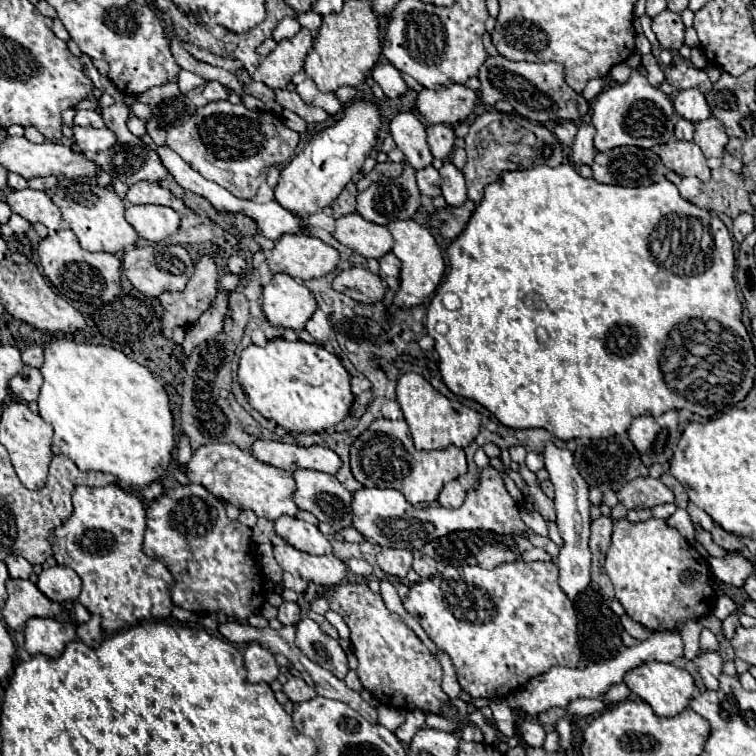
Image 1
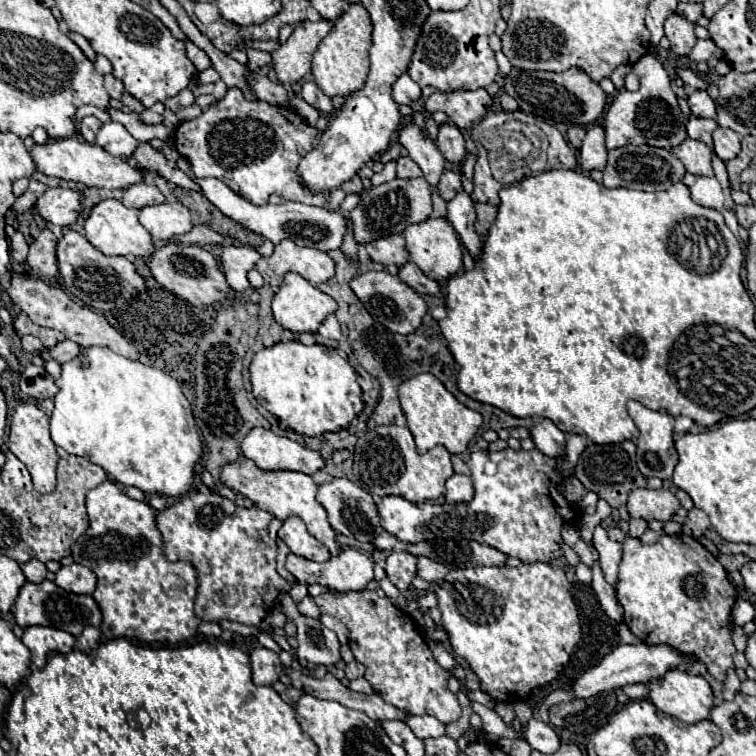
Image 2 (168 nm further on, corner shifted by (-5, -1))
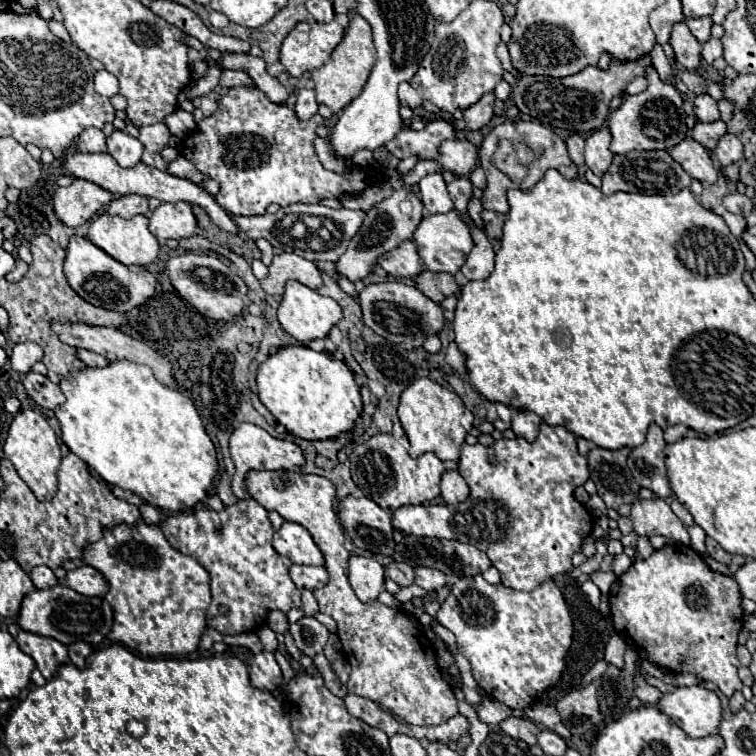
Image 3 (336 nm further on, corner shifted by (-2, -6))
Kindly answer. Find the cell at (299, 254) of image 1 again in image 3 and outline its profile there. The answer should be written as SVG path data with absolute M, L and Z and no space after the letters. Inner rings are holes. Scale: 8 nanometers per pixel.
M281 253L273 257L273 263L269 265L269 275L261 281L261 287L265 293L281 299L283 285L289 279L295 279L311 289L319 289L323 285L321 271L313 261L307 261L295 253Z

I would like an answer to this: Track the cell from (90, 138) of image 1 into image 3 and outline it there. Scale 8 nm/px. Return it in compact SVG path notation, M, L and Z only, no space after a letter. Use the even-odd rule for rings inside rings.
M115 129L109 137L107 137L107 149L109 155L121 165L121 167L133 167L141 161L141 153L143 153L143 145L139 143L139 139Z

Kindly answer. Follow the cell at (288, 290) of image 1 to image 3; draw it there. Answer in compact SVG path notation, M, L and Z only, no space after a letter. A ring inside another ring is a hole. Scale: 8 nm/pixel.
M287 281L285 295L283 295L279 309L277 309L277 319L289 335L293 335L301 343L307 343L311 339L325 339L327 337L329 329L335 323L339 323L339 319L341 319L341 307L331 297L323 297L317 291L301 285L299 281Z

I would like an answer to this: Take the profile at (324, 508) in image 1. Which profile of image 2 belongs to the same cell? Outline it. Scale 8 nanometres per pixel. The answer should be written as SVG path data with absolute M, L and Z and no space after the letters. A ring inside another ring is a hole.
M334 478L332 482L322 484L318 488L316 500L326 508L332 528L336 532L344 534L344 536L354 536L360 542L372 542L374 536L384 532L384 528L380 524L380 518L378 518L378 510L376 510L374 498L366 490L362 490L360 486L350 482L348 478ZM366 532L368 532L368 536L366 536Z

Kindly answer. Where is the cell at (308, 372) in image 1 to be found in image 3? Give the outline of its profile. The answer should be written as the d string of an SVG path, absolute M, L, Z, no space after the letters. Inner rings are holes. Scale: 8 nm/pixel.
M289 345L271 355L257 369L257 395L271 415L291 435L317 441L349 431L361 415L361 393L351 369L329 353L317 353L305 345Z

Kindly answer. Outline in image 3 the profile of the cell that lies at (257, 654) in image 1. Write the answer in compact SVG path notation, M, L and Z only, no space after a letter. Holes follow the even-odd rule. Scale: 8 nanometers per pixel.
M261 651L259 655L255 655L251 659L249 677L251 677L251 683L261 691L273 691L275 687L279 687L283 683L281 669L279 669L273 653L269 653L269 651Z

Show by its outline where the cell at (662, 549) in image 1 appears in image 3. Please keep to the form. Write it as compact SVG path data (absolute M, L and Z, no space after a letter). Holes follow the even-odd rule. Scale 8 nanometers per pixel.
M665 545L651 557L635 561L609 591L613 627L641 659L671 669L695 673L715 683L731 697L743 687L737 677L737 633L743 625L741 593L733 577L713 571L689 545Z

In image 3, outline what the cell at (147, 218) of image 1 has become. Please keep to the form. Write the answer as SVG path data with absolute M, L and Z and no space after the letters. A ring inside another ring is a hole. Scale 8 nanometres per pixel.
M161 203L149 215L149 231L159 239L183 239L191 237L197 229L195 215L189 203Z

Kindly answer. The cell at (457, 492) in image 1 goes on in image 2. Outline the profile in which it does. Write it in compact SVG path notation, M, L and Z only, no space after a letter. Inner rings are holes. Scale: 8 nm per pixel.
M452 474L446 480L446 502L448 504L458 504L458 502L470 502L474 496L474 488L472 488L472 480L470 476L464 474Z

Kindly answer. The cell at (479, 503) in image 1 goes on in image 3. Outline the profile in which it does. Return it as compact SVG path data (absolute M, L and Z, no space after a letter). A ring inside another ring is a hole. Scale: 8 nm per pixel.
M541 425L539 437L533 443L525 443L525 439L499 439L491 449L477 445L463 445L459 471L463 473L471 495L465 503L453 505L407 505L393 511L393 529L415 535L415 537L437 537L437 539L453 539L461 543L469 543L487 553L493 567L501 573L501 583L505 587L515 587L519 591L531 591L539 583L551 579L557 573L567 573L573 569L571 555L581 551L581 541L585 535L593 531L593 517L589 511L573 497L573 489L577 485L585 485L589 479L587 459L577 453L575 435L565 427Z

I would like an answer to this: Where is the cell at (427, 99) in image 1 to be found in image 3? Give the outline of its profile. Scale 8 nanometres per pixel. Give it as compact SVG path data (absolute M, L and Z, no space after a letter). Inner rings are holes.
M487 93L475 105L463 109L463 119L469 131L479 131L493 119L493 101L495 101L495 95Z

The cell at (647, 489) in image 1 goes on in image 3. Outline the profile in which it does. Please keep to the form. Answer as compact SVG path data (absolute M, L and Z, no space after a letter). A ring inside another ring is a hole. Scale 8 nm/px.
M653 497L649 501L639 499L631 505L631 521L637 535L663 535L675 543L689 545L689 535L679 521L679 517L671 511L669 503L661 497Z

